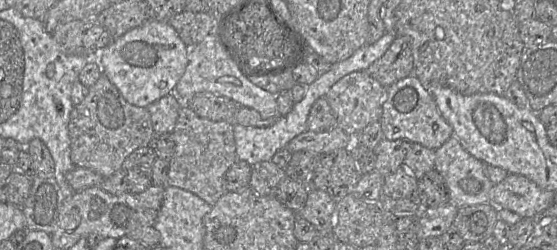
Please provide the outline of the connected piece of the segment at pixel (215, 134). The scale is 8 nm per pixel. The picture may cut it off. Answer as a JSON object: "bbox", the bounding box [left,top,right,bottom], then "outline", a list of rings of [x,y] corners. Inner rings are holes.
{"bbox":[166,102,237,206],"outline":[[[182,102],[182,107],[180,108],[172,136],[175,142],[175,150],[169,159],[166,185],[187,190],[199,196],[211,206],[213,206],[225,192],[231,192],[225,189],[225,174],[237,160],[234,129],[231,123],[202,118]]]}

